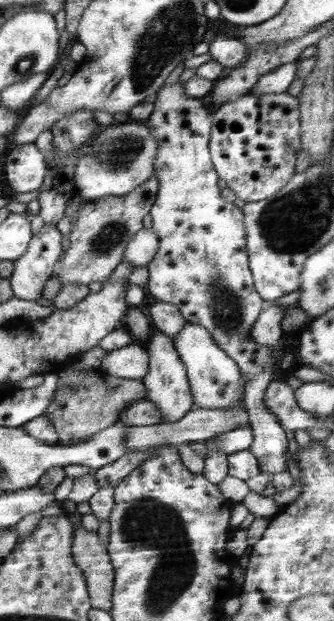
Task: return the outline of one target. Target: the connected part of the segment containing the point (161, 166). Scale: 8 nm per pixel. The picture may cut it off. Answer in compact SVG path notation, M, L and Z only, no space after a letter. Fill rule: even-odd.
M178 80L162 86L156 92L156 100L147 124L154 131L158 143L157 158L154 162L154 175L158 180L158 194L150 207L151 231L158 239L158 248L153 259L146 265L148 271L147 291L158 302L171 303L178 307L186 323L193 323L208 331L214 342L241 369L246 379L242 404L246 407L254 439L248 450L256 456L260 471L281 473L286 470L285 452L287 439L281 423L268 412L265 406L265 391L273 379L271 349L251 341L251 331L258 315L266 306L262 297L255 292L254 280L249 268L249 252L246 250L246 217L241 208L225 203L217 189L218 176L213 170L208 151L210 141L211 113L213 109L204 100L185 94L183 83Z

